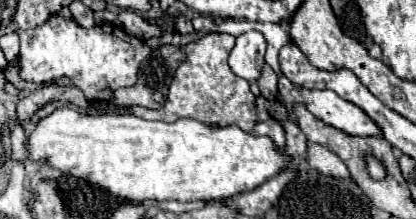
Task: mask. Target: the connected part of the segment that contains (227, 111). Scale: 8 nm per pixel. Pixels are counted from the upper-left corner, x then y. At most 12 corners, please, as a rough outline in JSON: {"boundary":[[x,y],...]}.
{"boundary":[[234,37],[184,45],[160,109],[128,113],[256,125],[256,97],[228,67]]}

